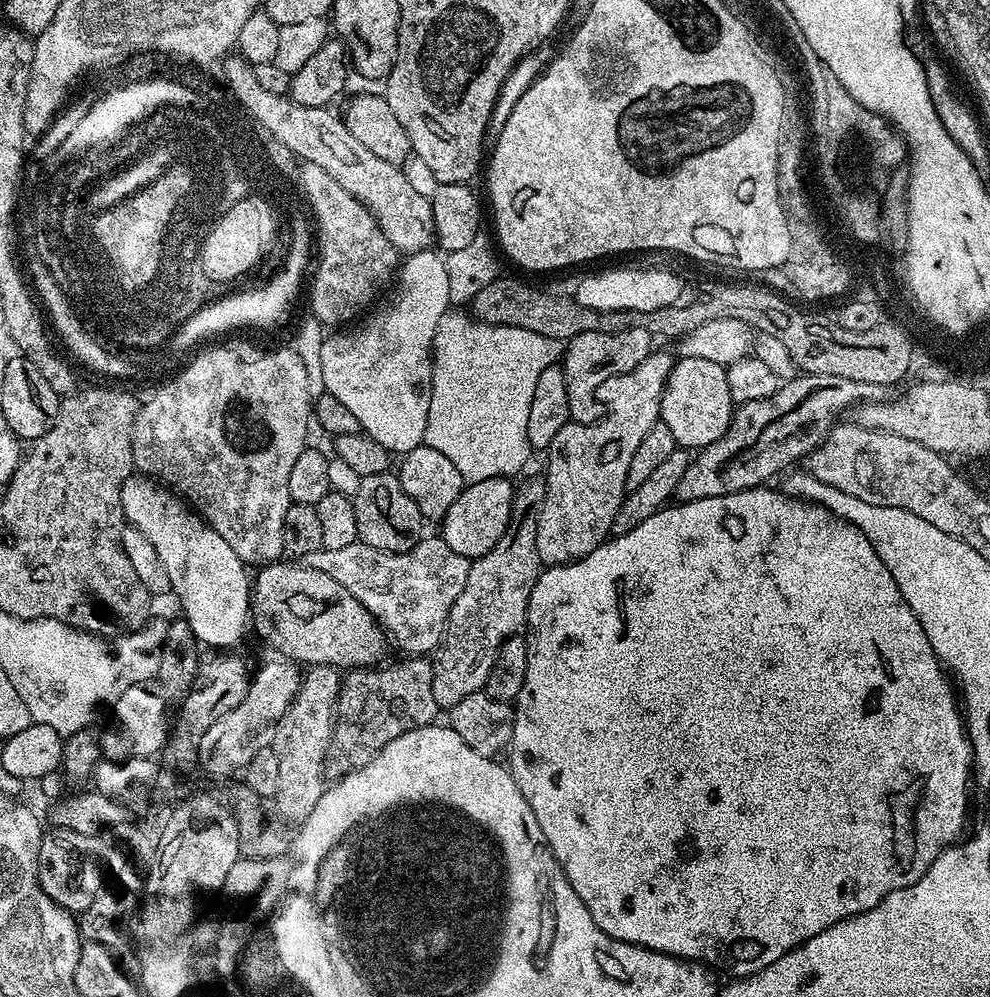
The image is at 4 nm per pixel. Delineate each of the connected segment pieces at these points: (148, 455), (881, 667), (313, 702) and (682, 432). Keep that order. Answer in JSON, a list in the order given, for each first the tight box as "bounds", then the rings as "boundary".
[{"bounds":[132,340,314,566],"boundary":[[[236,340],[233,344],[220,344],[217,348],[208,348],[200,352],[169,384],[164,384],[148,401],[139,405],[132,423],[132,462],[137,473],[167,486],[180,498],[187,502],[198,513],[199,519],[212,527],[226,540],[227,545],[237,554],[245,565],[263,566],[279,561],[285,555],[282,526],[286,523],[286,510],[290,510],[293,500],[290,494],[290,470],[294,462],[304,450],[306,430],[309,416],[314,412],[313,381],[306,378],[306,369],[302,366],[302,358],[291,348],[276,348],[267,352],[248,340]]]},{"bounds":[510,486,974,978],"boundary":[[[761,486],[734,494],[722,494],[718,498],[698,498],[665,506],[659,512],[650,514],[646,522],[634,526],[634,530],[605,540],[581,560],[545,567],[530,594],[526,639],[526,682],[522,682],[522,694],[518,694],[514,701],[516,721],[510,749],[510,771],[518,790],[522,790],[522,798],[526,798],[530,810],[534,810],[534,818],[538,818],[538,826],[542,826],[542,834],[546,834],[546,842],[562,866],[570,886],[574,886],[578,898],[582,898],[586,910],[590,910],[590,918],[594,918],[594,922],[598,922],[600,929],[610,934],[610,938],[705,966],[717,964],[722,971],[729,972],[732,978],[752,976],[778,962],[778,958],[782,958],[790,949],[814,938],[814,934],[822,934],[822,930],[878,906],[878,902],[882,902],[882,898],[894,890],[902,890],[918,882],[929,866],[965,835],[968,779],[974,773],[974,757],[953,681],[934,654],[919,618],[914,610],[910,610],[906,598],[902,598],[890,570],[886,570],[882,558],[878,558],[866,534],[818,504],[801,502],[780,490],[775,492],[772,486]]]},{"bounds":[274,664,342,822],"boundary":[[[328,664],[309,667],[303,673],[300,693],[290,706],[278,728],[274,747],[278,754],[279,781],[278,794],[274,804],[285,821],[303,822],[318,806],[318,798],[326,790],[324,759],[330,746],[332,731],[336,722],[336,703],[342,683],[341,669]]]},{"bounds":[660,355,734,450],"boundary":[[[681,355],[673,363],[660,403],[660,420],[674,434],[677,445],[689,450],[699,450],[718,442],[732,421],[734,401],[726,382],[725,365],[706,358]]]}]

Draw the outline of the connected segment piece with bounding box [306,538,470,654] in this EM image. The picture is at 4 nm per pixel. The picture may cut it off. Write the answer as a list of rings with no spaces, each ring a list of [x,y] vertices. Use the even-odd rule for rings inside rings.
[[[425,538],[409,552],[383,552],[357,542],[343,550],[320,548],[306,557],[309,568],[322,570],[334,582],[346,586],[380,621],[395,647],[397,644],[404,654],[435,653],[448,626],[450,610],[458,602],[462,586],[466,586],[469,563],[462,554],[454,554],[442,538]]]

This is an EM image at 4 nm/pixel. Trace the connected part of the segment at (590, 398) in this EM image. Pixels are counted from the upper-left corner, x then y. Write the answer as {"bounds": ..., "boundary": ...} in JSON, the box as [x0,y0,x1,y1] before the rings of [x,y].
{"bounds":[562,328,653,424],"boundary":[[[627,328],[621,332],[583,332],[567,341],[562,352],[562,367],[570,402],[568,415],[575,423],[596,424],[600,421],[606,414],[606,408],[600,405],[596,391],[607,380],[615,381],[634,371],[653,352],[652,336],[646,328]]]}

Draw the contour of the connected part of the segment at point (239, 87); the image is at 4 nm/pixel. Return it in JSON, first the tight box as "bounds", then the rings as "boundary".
{"bounds":[231,61,434,253],"boundary":[[[237,61],[234,66],[236,68],[232,68],[232,72],[234,70],[236,72],[231,76],[233,87],[236,88],[236,92],[239,92],[239,96],[245,96],[248,100],[255,102],[252,112],[256,112],[256,116],[264,116],[264,124],[268,124],[268,128],[272,129],[272,132],[286,143],[285,153],[294,154],[297,161],[314,162],[314,166],[326,170],[326,174],[330,174],[330,178],[334,178],[334,182],[338,182],[338,186],[342,186],[342,190],[346,190],[354,198],[361,200],[372,211],[373,218],[386,234],[386,238],[390,238],[397,253],[426,252],[433,247],[434,221],[431,199],[418,194],[418,191],[410,186],[403,167],[386,162],[386,158],[378,158],[371,150],[366,150],[366,146],[362,146],[362,142],[358,142],[358,138],[354,138],[354,134],[350,134],[343,119],[337,113],[335,116],[332,110],[314,106],[298,106],[298,102],[294,102],[287,95],[279,96],[266,90],[255,78],[253,67],[250,64],[242,65],[240,61]]]}

